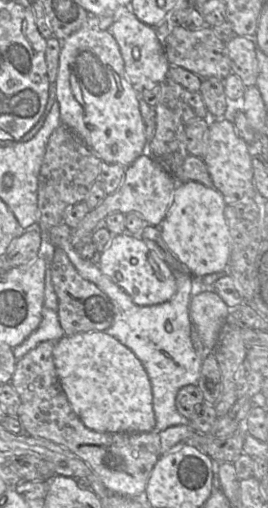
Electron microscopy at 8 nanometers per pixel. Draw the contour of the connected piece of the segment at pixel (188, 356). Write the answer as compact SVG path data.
M60 223L51 228L48 233L42 232L41 256L45 257L45 268L46 261L48 267L52 265L54 248L61 247L80 276L94 283L109 297L114 306L115 315L112 325L106 331L133 351L148 374L156 420L154 431L161 432L169 427L188 424L189 420L176 408L176 396L180 388L188 384L197 385L204 358L198 356L191 342L192 322L189 305L193 275L173 271L176 292L169 301L156 305L137 305L125 291L101 272L98 265L91 260L83 259L76 252L71 243L71 230L65 223Z

